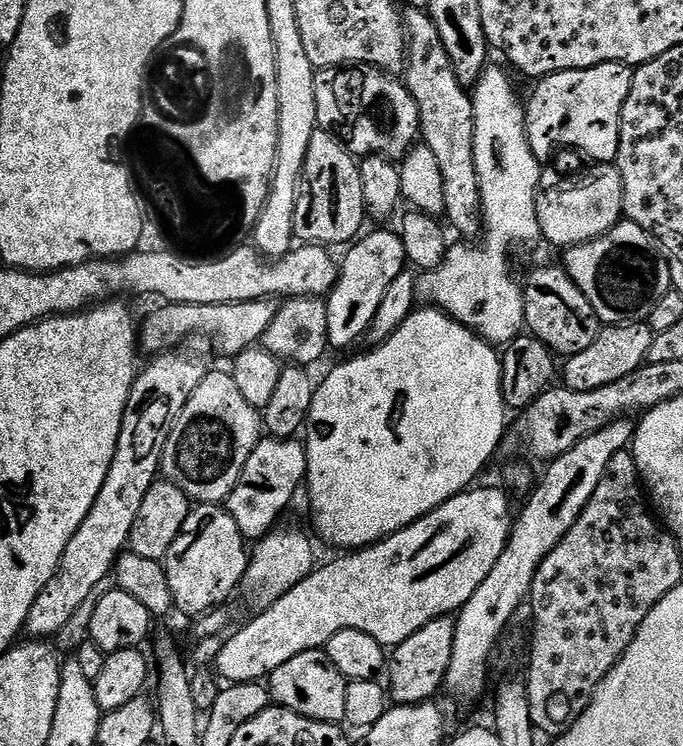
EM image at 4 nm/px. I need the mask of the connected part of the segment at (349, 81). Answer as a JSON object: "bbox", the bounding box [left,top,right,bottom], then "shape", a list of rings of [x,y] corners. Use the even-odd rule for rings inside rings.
{"bbox":[316,66,420,161],"shape":[[[341,66],[325,68],[316,74],[316,101],[318,102],[319,131],[338,137],[357,158],[383,154],[389,160],[403,161],[420,135],[418,106],[408,92],[407,84],[393,78],[389,73],[371,66]]]}

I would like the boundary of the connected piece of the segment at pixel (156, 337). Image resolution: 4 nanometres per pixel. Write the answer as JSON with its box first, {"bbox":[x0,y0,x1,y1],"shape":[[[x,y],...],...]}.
{"bbox":[138,299,278,358],"shape":[[[275,299],[251,300],[237,304],[170,304],[159,305],[138,328],[138,344],[151,354],[163,354],[185,343],[187,336],[197,332],[209,336],[212,344],[227,358],[235,358],[242,350],[255,348],[263,341],[267,327],[274,320],[278,304]]]}

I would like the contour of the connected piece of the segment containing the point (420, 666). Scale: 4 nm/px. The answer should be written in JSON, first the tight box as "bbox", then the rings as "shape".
{"bbox":[386,616,455,704],"shape":[[[452,616],[434,618],[434,622],[426,622],[418,634],[410,634],[406,642],[391,649],[386,664],[386,687],[396,704],[427,704],[436,691],[444,688],[444,679],[450,670],[450,654],[454,654],[455,629]]]}

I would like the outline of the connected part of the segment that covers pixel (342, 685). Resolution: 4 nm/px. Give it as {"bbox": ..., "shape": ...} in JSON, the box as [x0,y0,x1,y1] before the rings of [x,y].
{"bbox":[267,650,348,726],"shape":[[[317,650],[306,654],[297,654],[290,662],[282,662],[278,670],[267,677],[268,691],[272,699],[281,708],[294,710],[311,720],[326,722],[337,726],[344,724],[346,718],[346,686],[348,681],[330,662],[327,651]]]}

